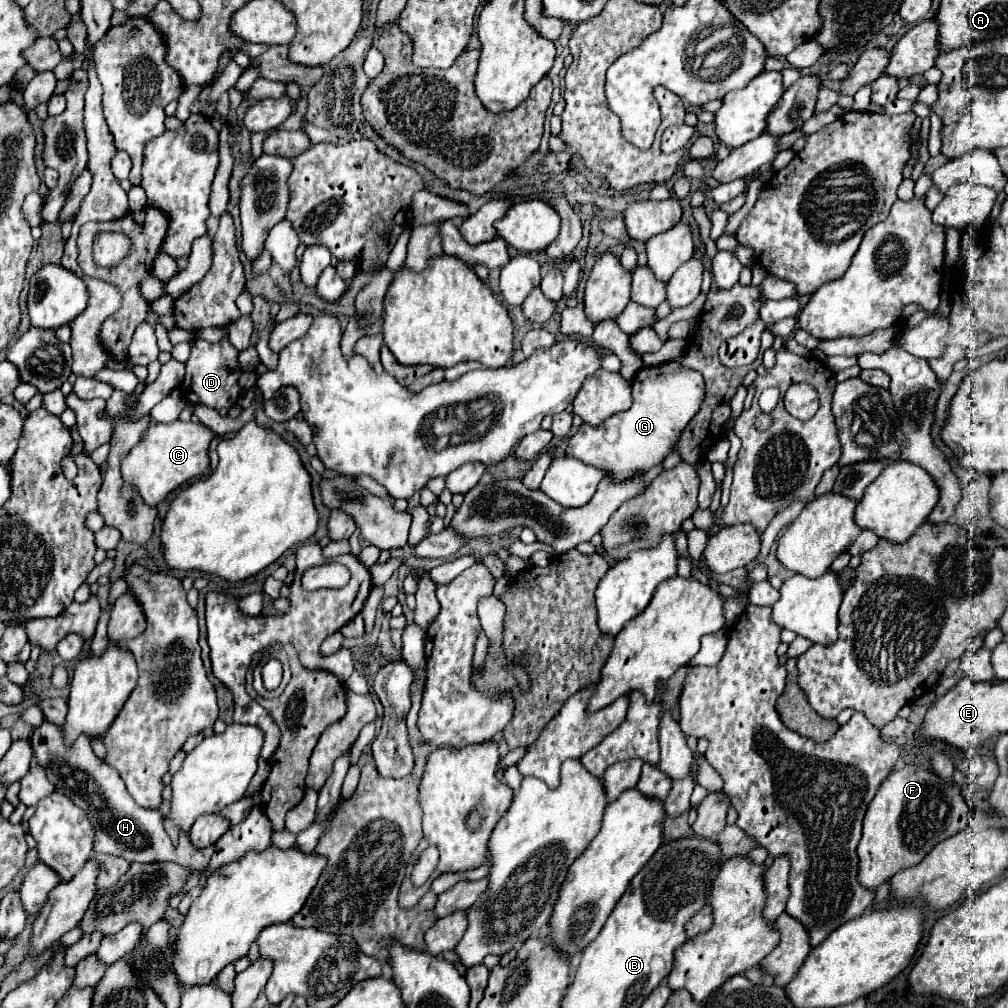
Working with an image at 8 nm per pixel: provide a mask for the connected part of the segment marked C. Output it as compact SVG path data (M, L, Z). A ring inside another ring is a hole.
M173 421L173 423L157 423L149 425L143 439L123 457L121 461L121 477L131 489L135 489L147 505L157 505L163 501L173 489L181 483L205 475L209 471L209 455L207 447L215 433L195 421Z

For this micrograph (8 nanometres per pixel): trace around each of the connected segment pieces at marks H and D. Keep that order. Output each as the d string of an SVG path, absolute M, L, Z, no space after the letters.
M43 723L39 729L35 729L33 753L39 759L39 765L45 767L49 781L77 807L87 811L87 817L95 829L95 851L119 855L131 863L173 861L189 869L191 875L203 873L209 867L209 859L213 857L215 847L195 849L187 835L183 835L179 839L179 845L173 847L171 837L163 827L163 815L157 809L145 809L137 805L129 797L129 791L119 773L115 773L115 769L111 769L105 761L97 759L85 735L81 735L73 747L65 747L61 727Z
M227 337L219 343L209 343L205 339L193 341L191 357L187 361L187 375L181 385L187 399L191 403L201 403L201 405L207 405L213 409L231 409L235 405L237 397L241 395L241 387L237 383L237 379L241 375L237 355L239 355L239 351L229 343Z

